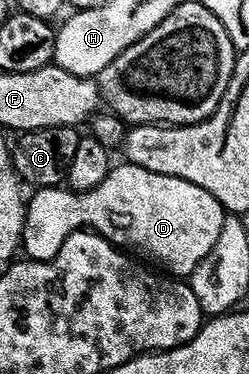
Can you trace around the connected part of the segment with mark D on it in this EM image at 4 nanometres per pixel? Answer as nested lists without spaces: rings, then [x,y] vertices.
[[[128,163],[118,164],[113,172],[107,175],[107,179],[103,179],[103,183],[89,193],[78,195],[73,191],[57,192],[61,191],[53,191],[46,196],[50,197],[38,207],[37,213],[28,214],[23,249],[24,252],[29,252],[26,254],[32,260],[50,261],[72,233],[89,230],[100,233],[102,237],[108,237],[118,247],[134,245],[135,248],[142,249],[147,256],[169,265],[168,272],[174,278],[185,279],[194,273],[197,265],[203,263],[203,259],[207,259],[207,255],[211,255],[215,243],[219,243],[219,235],[223,231],[227,216],[225,206],[203,187],[171,175],[159,175],[155,171],[147,171],[143,167]]]

